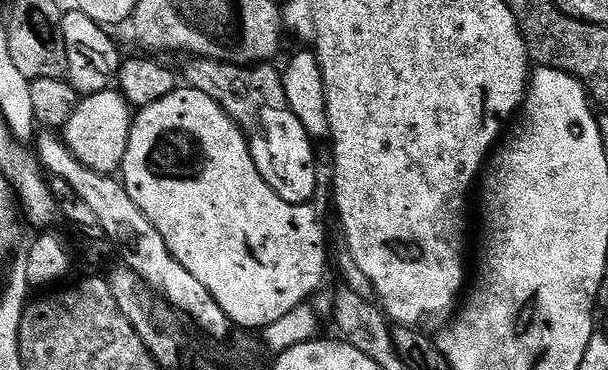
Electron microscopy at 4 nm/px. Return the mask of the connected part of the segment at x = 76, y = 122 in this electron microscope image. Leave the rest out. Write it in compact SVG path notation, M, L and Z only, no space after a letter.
M111 88L85 95L79 101L76 112L72 112L72 120L68 120L64 128L64 137L80 164L101 174L117 175L122 169L122 161L128 148L131 125L130 103L117 89Z

